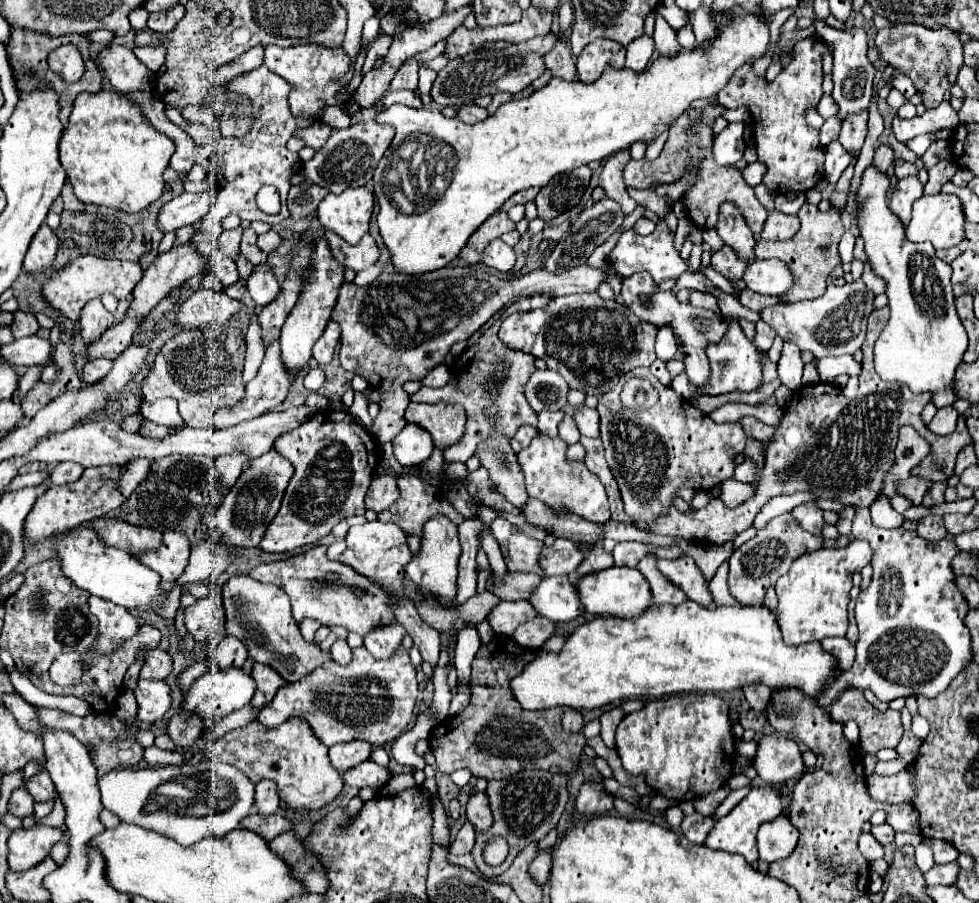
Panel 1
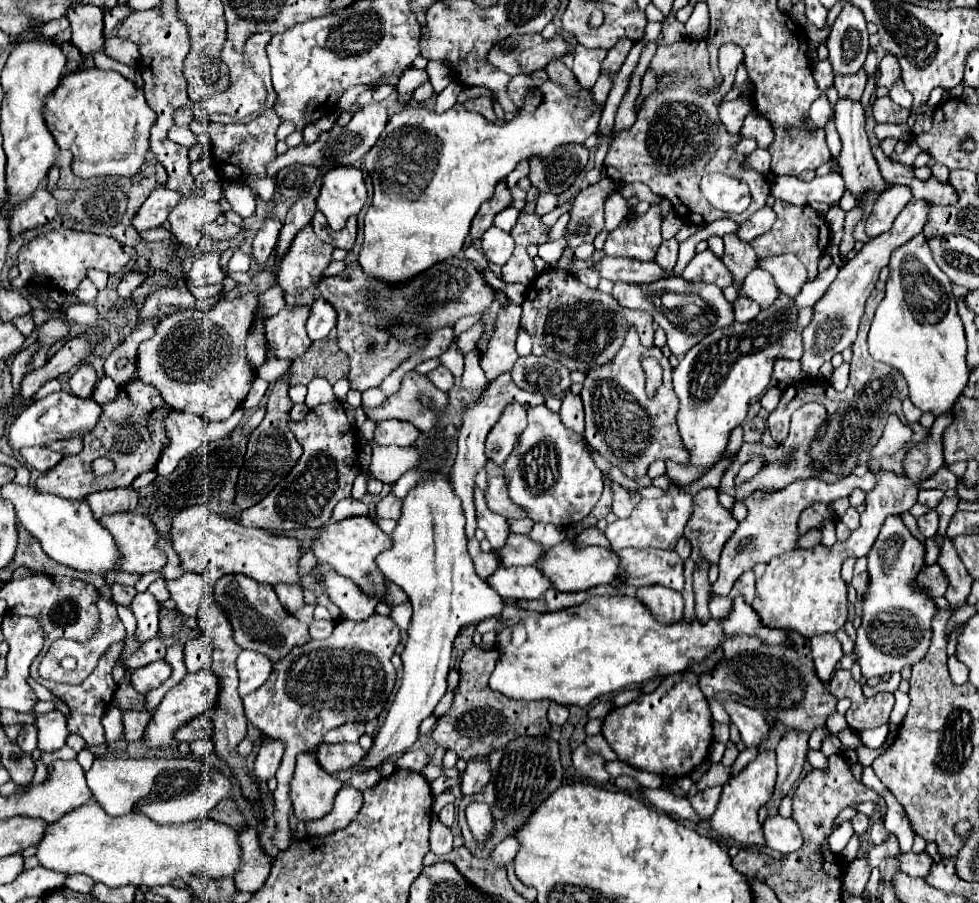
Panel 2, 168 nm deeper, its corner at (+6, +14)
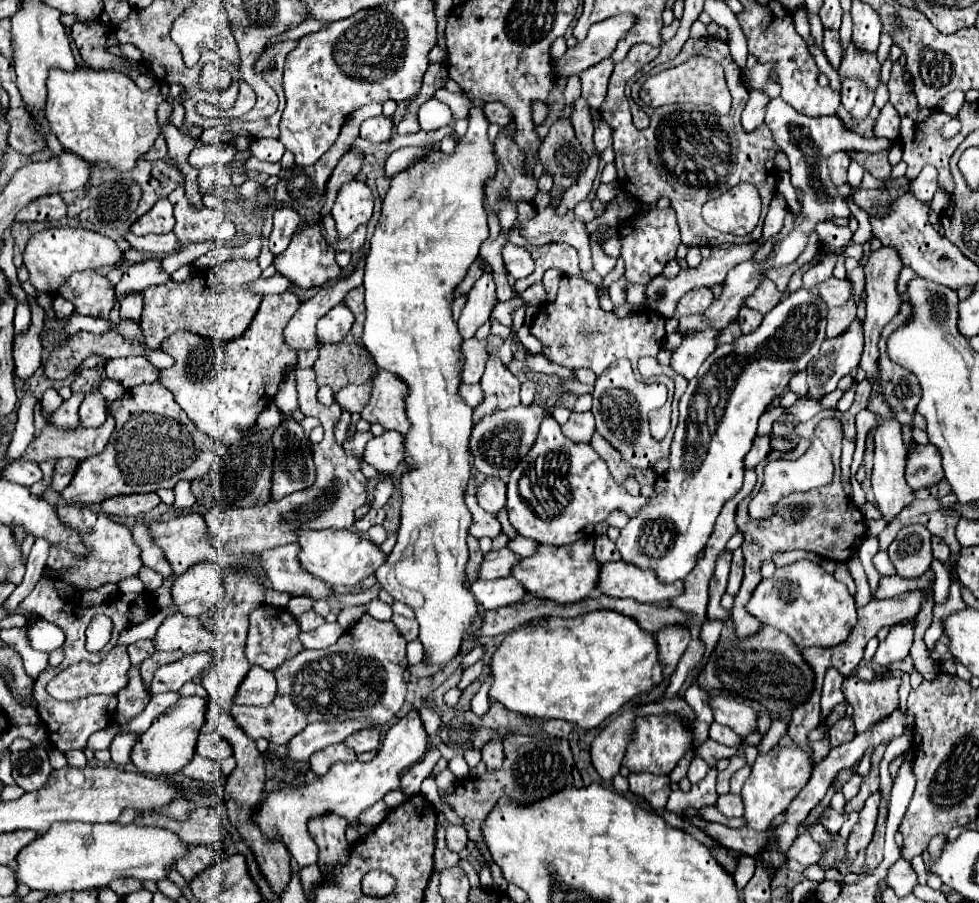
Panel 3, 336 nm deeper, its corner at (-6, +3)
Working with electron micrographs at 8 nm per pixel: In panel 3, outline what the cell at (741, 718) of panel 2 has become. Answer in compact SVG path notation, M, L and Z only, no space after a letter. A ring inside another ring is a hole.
M712 697L710 705L714 709L714 721L734 729L738 735L748 737L750 733L758 733L756 727L756 711L744 703L738 703L728 697Z

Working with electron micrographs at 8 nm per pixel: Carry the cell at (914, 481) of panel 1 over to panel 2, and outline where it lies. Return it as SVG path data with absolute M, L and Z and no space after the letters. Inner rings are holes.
M866 472L864 478L858 476L846 476L834 484L826 484L824 480L818 478L808 478L808 480L798 480L792 482L790 486L786 486L780 492L774 492L770 496L766 496L764 500L756 500L756 498L748 498L746 506L748 506L748 516L744 522L738 524L736 532L732 534L732 538L724 544L722 556L720 556L720 576L716 580L716 584L710 590L710 598L712 596L728 596L728 592L732 590L732 584L736 582L736 578L740 574L744 574L746 570L754 568L758 562L770 562L774 556L780 556L788 550L796 548L796 540L798 540L798 516L802 514L802 510L806 510L808 506L812 506L814 502L823 502L828 504L834 500L848 496L846 490L854 490L860 488L864 492L872 490L872 472Z

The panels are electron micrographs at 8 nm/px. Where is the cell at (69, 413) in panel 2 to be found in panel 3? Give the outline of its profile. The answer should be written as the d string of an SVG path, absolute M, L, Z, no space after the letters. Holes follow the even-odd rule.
M82 393L78 395L72 395L68 401L64 401L50 417L50 425L56 425L56 427L64 427L64 429L78 429L80 427L80 415L78 415L78 407L82 403Z

